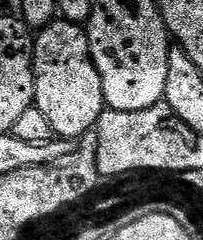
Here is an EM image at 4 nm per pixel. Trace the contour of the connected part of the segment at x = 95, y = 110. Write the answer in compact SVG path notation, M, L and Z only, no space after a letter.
M53 20L43 27L32 43L32 67L36 85L34 105L50 120L53 135L69 140L91 135L106 107L102 76L94 68L85 27L67 20Z

